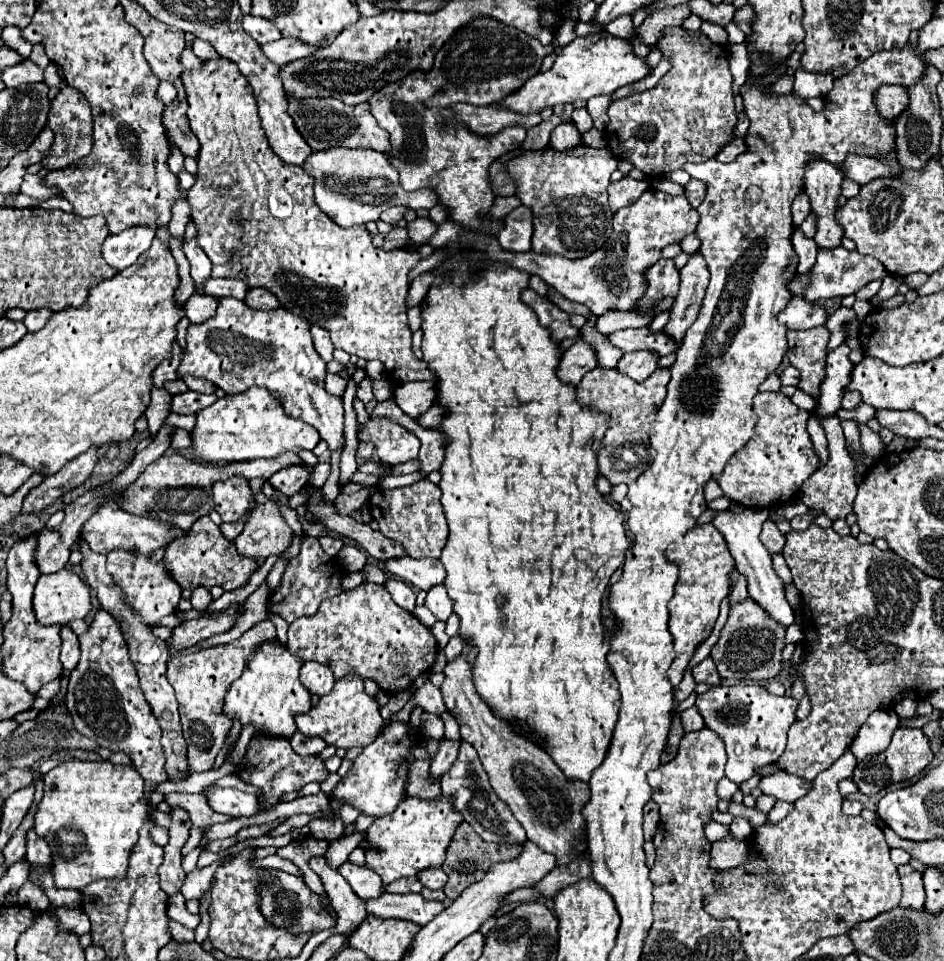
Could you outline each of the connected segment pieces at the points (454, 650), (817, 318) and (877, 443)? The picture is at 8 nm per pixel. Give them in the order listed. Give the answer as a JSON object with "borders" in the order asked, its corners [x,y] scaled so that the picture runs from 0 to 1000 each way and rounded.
{"borders":[[[[479,663],[479,665],[475,667],[475,671],[470,673],[470,680],[472,680],[472,686],[479,686],[479,684],[485,684],[485,682],[489,680],[492,671],[494,671],[494,665],[489,665],[489,663]]],[[[843,307],[824,328],[824,334],[835,338],[837,342],[860,342],[873,338],[877,334],[877,326],[873,319],[864,315],[856,315],[850,307]]],[[[909,442],[911,444],[911,459],[913,459],[913,465],[915,469],[922,473],[922,476],[932,476],[936,465],[934,465],[934,459],[932,459],[932,453],[922,448],[917,442]]]]}

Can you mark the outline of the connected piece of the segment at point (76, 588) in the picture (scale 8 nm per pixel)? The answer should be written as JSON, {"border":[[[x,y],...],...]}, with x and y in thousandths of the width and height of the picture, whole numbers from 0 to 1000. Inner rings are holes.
{"border":[[[76,594],[44,598],[36,615],[36,638],[44,650],[72,650],[97,634],[95,611]]]}

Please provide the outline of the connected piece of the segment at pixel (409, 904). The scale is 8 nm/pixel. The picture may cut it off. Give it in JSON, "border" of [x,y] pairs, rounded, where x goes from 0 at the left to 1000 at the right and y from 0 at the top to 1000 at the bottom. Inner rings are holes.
{"border":[[[405,929],[400,935],[386,938],[390,950],[396,950],[398,954],[417,954],[417,956],[430,956],[443,963],[456,960],[468,946],[470,940],[466,938],[451,938],[447,931],[413,931]]]}

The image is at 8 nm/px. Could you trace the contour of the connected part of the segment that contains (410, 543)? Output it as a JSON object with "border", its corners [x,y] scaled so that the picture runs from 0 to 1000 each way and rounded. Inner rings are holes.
{"border":[[[447,498],[439,505],[407,511],[398,509],[398,513],[392,517],[390,528],[394,538],[400,542],[403,553],[407,559],[413,559],[417,563],[424,563],[434,580],[466,580],[472,559],[475,559],[475,546],[472,538],[466,525],[466,507],[456,503],[453,498]]]}

